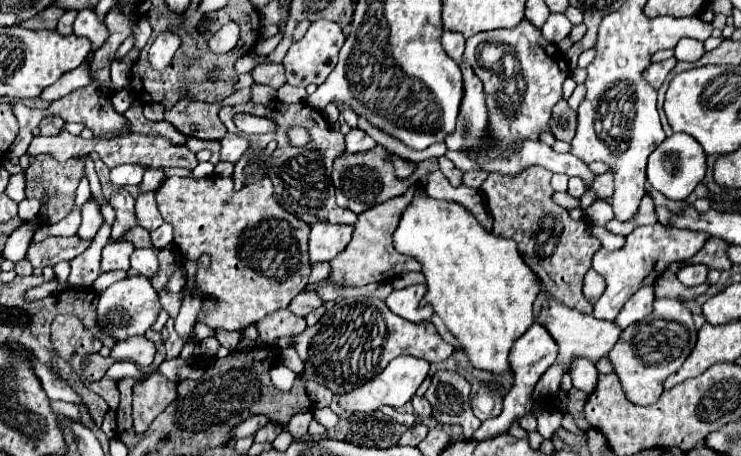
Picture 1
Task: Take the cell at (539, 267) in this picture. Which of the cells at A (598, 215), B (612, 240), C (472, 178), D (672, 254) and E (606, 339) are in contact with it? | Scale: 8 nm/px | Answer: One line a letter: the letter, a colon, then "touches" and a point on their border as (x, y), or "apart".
A: touches (587, 222)
B: touches (596, 237)
C: touches (484, 181)
D: touches (593, 256)
E: touches (569, 306)

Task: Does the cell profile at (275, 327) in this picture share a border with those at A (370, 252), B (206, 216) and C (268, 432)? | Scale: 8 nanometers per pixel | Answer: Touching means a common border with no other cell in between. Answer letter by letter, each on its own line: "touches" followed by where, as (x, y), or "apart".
A: apart
B: touches (270, 313)
C: apart

